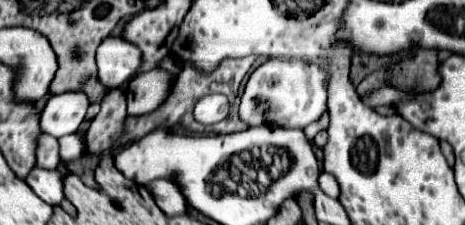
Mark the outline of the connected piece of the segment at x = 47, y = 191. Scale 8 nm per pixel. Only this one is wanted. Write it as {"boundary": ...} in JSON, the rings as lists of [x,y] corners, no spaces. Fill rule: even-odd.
{"boundary":[[[33,168],[25,180],[31,190],[51,206],[59,206],[63,200],[63,176],[59,170]]]}

